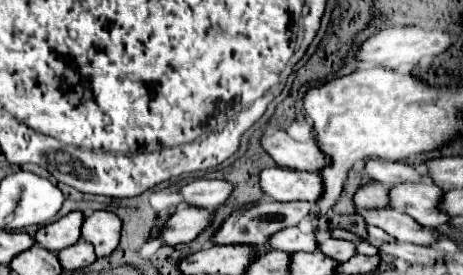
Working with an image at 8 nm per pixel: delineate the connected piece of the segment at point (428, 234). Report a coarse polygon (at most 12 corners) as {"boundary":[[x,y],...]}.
{"boundary":[[392,207],[356,209],[396,241],[430,245],[440,235]]}

